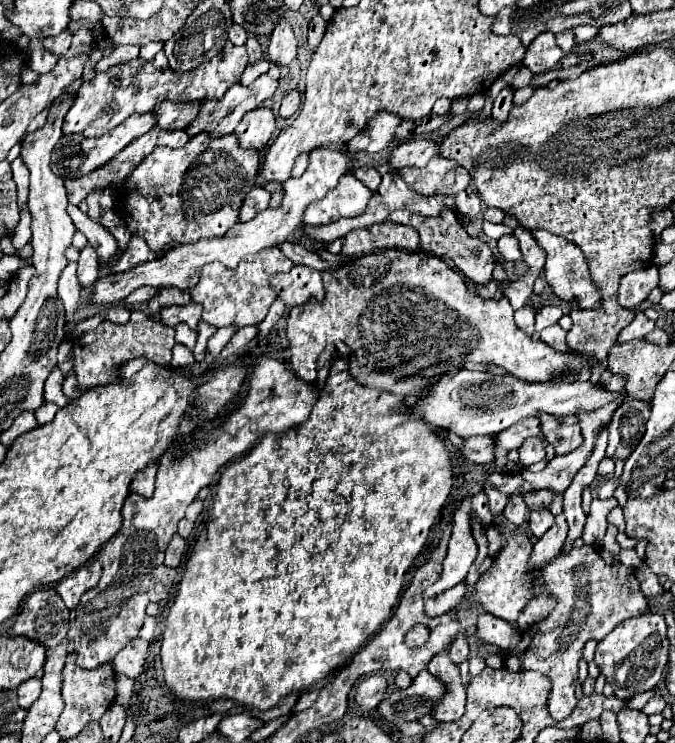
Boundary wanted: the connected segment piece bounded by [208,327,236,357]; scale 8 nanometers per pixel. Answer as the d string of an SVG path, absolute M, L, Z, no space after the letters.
M222 327L218 329L210 339L208 339L208 353L212 357L218 357L218 353L224 349L224 345L230 341L230 337L234 335L234 327Z

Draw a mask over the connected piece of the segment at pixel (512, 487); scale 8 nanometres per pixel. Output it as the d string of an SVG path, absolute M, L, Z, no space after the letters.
M498 471L488 473L486 481L494 481L494 485L498 485L498 489L506 495L514 495L524 483L520 473L498 473Z

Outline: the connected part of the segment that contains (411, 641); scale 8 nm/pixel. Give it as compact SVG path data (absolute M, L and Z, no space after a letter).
M420 625L420 627L414 627L414 629L408 633L406 643L408 643L410 647L418 647L418 645L424 645L426 639L428 639L428 631Z

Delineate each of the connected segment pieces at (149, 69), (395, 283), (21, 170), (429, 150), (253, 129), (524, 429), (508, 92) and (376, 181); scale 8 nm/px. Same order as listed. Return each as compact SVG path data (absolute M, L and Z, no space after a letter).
M226 43L224 49L208 63L188 73L176 73L170 69L166 55L160 51L152 61L134 59L124 65L110 67L106 73L98 73L94 81L84 81L80 87L80 99L74 101L64 117L64 135L82 133L84 137L102 137L124 119L134 113L148 113L160 101L210 101L222 97L232 85L240 83L240 75L248 65L246 47Z
M380 249L376 253L344 259L336 269L324 271L322 281L326 287L324 301L318 303L310 299L304 303L304 307L292 307L286 321L286 337L292 351L290 361L298 379L306 383L316 379L316 359L332 341L344 341L354 351L362 367L378 367L394 377L438 377L450 373L452 367L460 369L470 361L504 367L510 375L522 381L550 383L554 381L552 375L556 371L570 371L574 365L584 365L590 369L590 365L594 365L594 361L590 361L586 355L560 353L544 341L528 337L514 322L514 310L506 297L498 301L492 299L492 303L488 303L466 287L466 281L458 271L452 271L440 257L434 255L404 249Z
M16 157L12 163L12 175L14 175L14 183L18 187L18 207L20 209L26 209L26 203L28 203L28 169L22 161L22 157Z
M404 141L388 153L388 163L394 171L400 171L404 167L422 167L434 155L438 155L438 143L434 141Z
M266 107L252 109L248 111L242 121L236 127L236 137L238 143L246 149L264 149L268 141L272 139L272 133L276 129L276 119L274 113Z
M528 417L522 419L518 423L514 423L510 429L502 431L496 437L496 443L508 451L512 449L520 449L520 445L528 439L528 437L538 437L540 435L540 419L536 417Z
M506 85L506 87L498 93L498 97L494 99L492 117L498 119L498 121L504 121L504 119L508 117L508 113L510 113L512 105L514 105L514 101L512 101L512 89L510 89L510 85Z
M356 169L354 175L362 181L366 187L370 187L372 191L375 191L381 183L381 175L376 169Z

